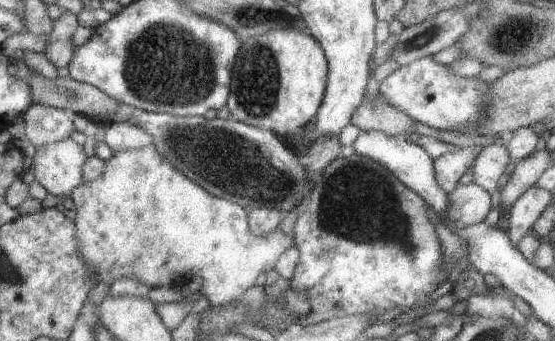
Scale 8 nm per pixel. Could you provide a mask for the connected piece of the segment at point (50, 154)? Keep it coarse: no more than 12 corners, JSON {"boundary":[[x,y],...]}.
{"boundary":[[67,138],[35,147],[30,167],[46,193],[66,198],[87,157]]}

